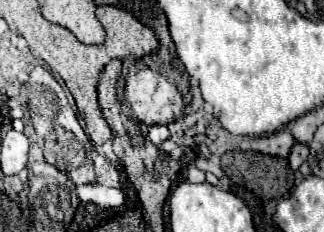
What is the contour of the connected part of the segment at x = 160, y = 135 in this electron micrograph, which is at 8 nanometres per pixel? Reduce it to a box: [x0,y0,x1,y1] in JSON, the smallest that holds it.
[148,126,170,146]

